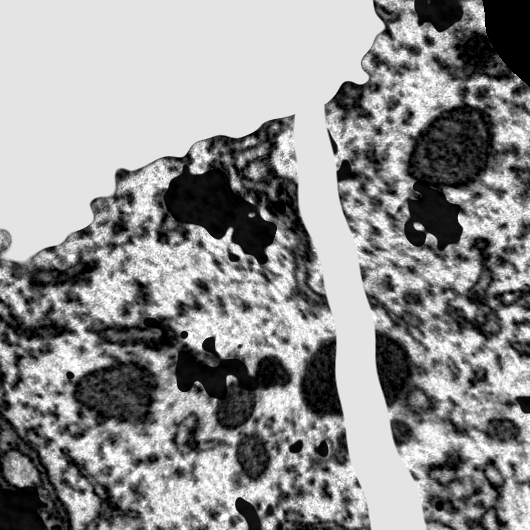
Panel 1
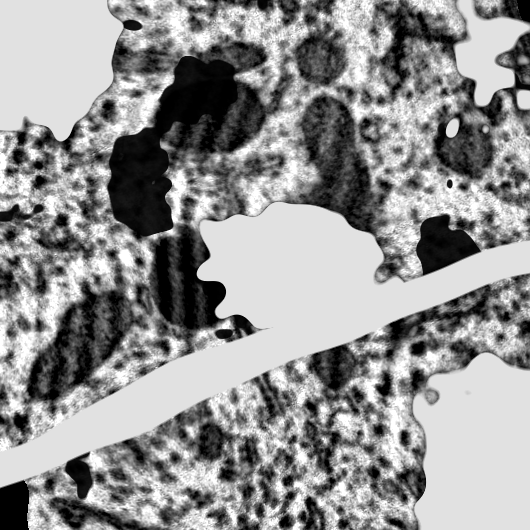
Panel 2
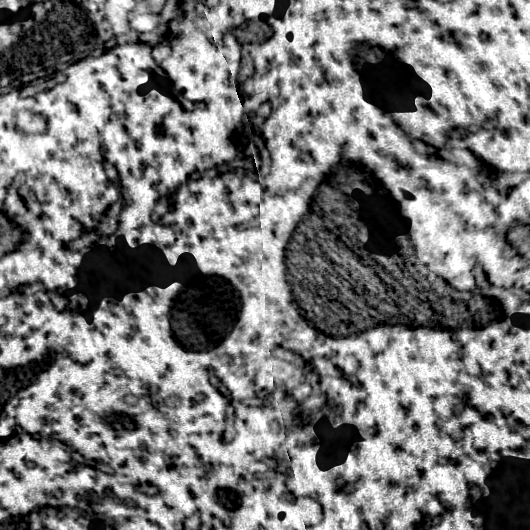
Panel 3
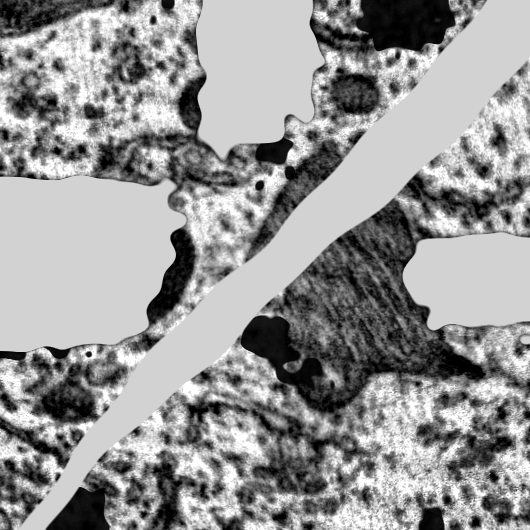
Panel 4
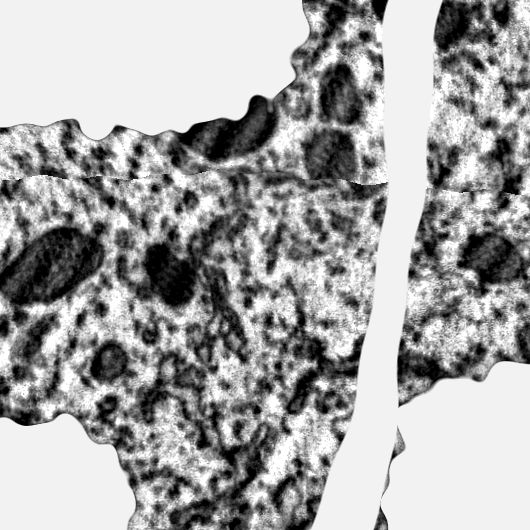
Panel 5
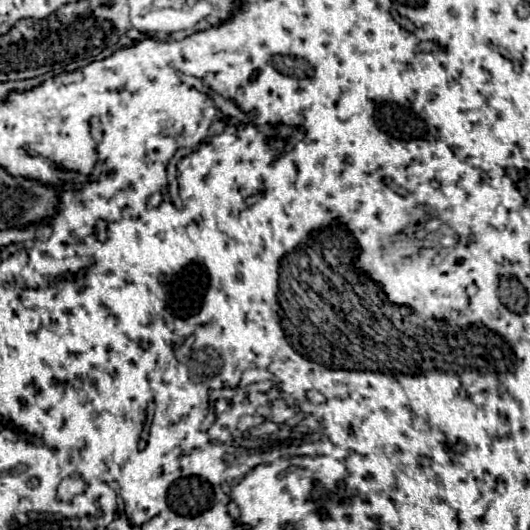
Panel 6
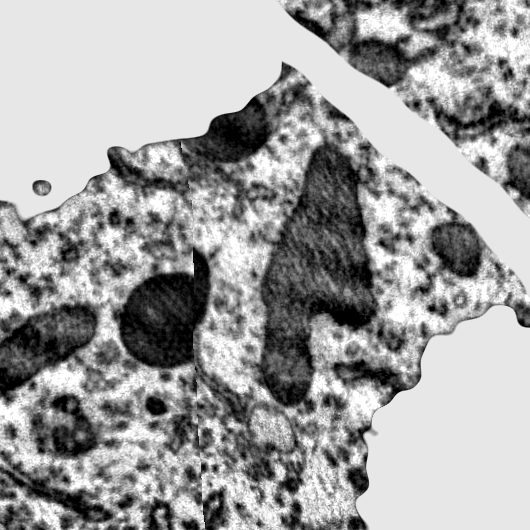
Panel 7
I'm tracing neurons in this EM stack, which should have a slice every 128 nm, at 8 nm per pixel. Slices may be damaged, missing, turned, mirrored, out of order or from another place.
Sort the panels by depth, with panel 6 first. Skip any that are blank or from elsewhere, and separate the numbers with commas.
6, 3, 4, 7, 2, 5, 1

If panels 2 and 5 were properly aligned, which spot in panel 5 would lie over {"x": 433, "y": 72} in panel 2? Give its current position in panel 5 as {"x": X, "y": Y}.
{"x": 514, "y": 206}

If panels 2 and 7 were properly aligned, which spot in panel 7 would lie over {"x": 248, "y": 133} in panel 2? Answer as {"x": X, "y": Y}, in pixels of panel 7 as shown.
{"x": 252, "y": 149}

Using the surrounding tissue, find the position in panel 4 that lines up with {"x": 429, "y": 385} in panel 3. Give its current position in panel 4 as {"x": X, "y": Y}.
{"x": 430, "y": 448}

